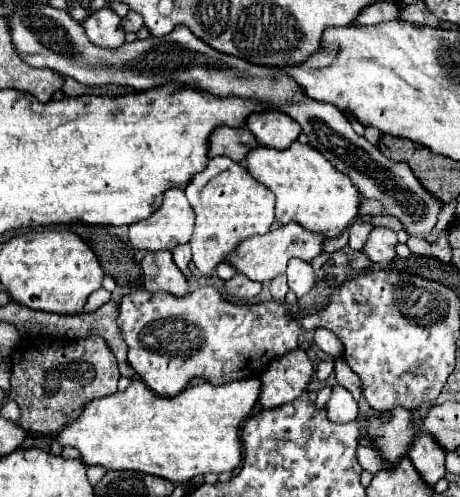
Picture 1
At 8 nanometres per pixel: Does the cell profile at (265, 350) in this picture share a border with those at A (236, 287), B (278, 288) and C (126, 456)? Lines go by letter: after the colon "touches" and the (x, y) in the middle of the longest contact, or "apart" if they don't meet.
A: touches (244, 302)
B: touches (277, 300)
C: touches (158, 393)

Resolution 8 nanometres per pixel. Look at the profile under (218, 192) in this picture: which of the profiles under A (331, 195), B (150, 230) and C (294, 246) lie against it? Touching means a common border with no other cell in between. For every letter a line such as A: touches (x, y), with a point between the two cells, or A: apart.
A: touches (263, 185)
B: touches (193, 211)
C: touches (241, 241)

